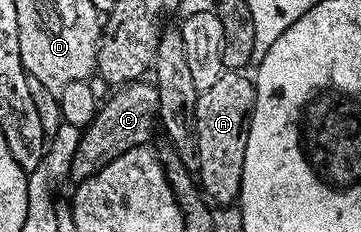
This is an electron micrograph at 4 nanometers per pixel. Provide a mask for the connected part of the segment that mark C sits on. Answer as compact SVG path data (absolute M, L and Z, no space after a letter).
M127 82L118 86L110 97L97 108L97 115L92 123L84 128L79 149L75 149L75 161L71 161L71 175L74 180L89 179L103 165L115 161L132 147L143 147L150 142L149 138L159 127L157 110L159 93L152 82Z

